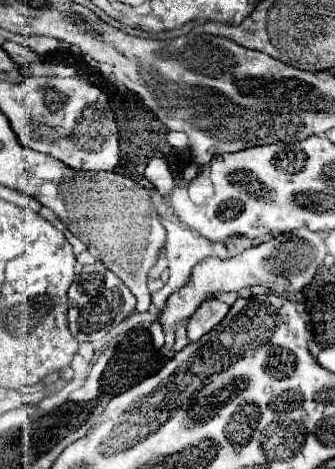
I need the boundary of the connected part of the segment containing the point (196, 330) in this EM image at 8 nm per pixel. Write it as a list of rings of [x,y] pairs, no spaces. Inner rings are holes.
[[[209,298],[205,300],[197,312],[189,318],[187,322],[187,336],[191,342],[199,340],[203,334],[207,334],[213,326],[219,324],[219,320],[223,320],[229,312],[229,306],[217,298]]]

